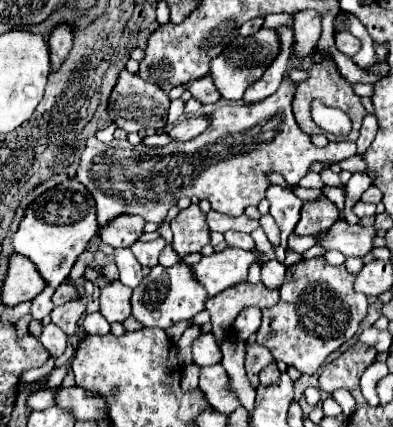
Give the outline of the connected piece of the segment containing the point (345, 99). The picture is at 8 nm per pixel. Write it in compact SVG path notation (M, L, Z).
M334 62L316 64L316 66L308 68L308 78L306 78L304 82L298 82L298 84L296 84L296 94L294 94L294 100L292 100L292 110L294 110L294 118L296 118L298 126L300 126L306 134L324 134L324 136L328 136L328 140L332 140L332 142L342 140L342 136L324 132L324 130L320 130L320 126L314 124L314 120L312 120L312 116L310 116L310 110L312 110L312 102L314 102L314 100L320 100L320 102L326 104L326 106L344 110L344 112L350 116L350 120L352 120L352 130L350 130L350 134L344 136L344 138L348 138L348 140L356 140L356 138L358 138L358 130L360 130L360 124L362 124L362 118L364 118L364 112L366 112L366 110L364 110L364 106L360 104L360 96L354 94L352 84L346 82L346 80L338 74Z

